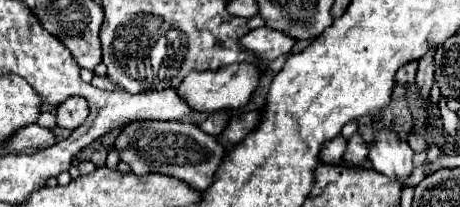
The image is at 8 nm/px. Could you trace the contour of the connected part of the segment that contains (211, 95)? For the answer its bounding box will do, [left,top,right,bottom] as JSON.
[177,64,259,112]

